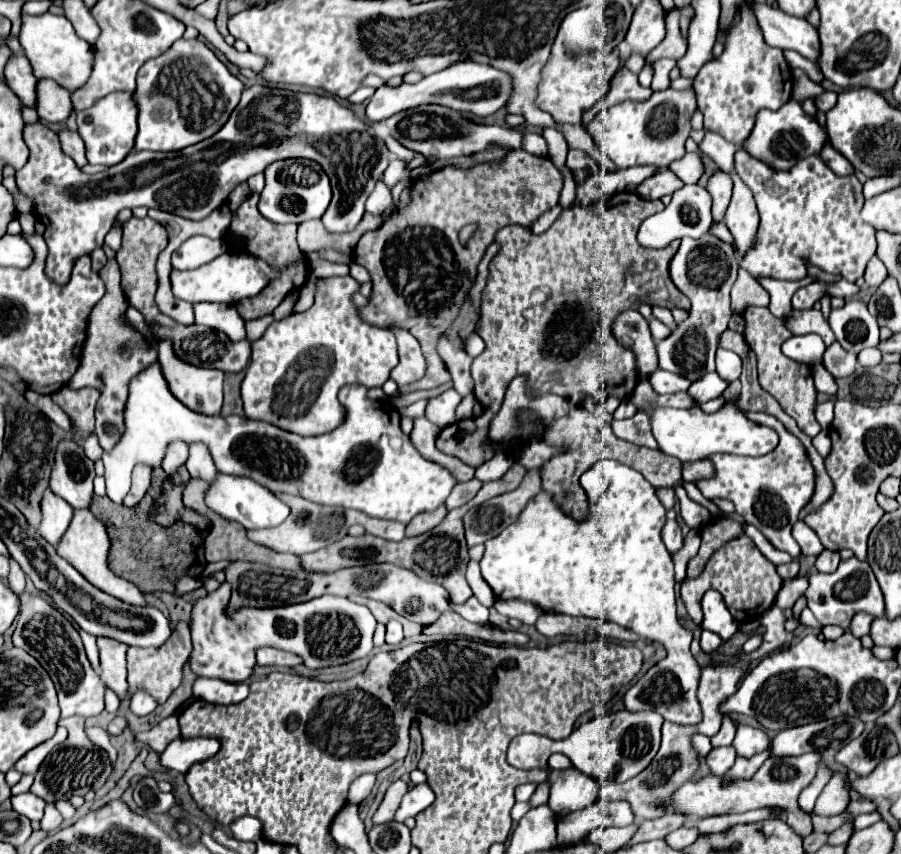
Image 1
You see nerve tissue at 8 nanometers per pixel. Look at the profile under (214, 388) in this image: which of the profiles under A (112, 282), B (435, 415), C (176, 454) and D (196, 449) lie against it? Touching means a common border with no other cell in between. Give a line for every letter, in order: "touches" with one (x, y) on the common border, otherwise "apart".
A: touches (156, 352)
B: apart
C: apart
D: apart

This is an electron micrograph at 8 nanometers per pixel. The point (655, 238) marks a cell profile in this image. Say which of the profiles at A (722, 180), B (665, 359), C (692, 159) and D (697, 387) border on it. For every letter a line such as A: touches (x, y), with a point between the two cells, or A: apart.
A: touches (711, 204)
B: touches (694, 238)
C: touches (690, 185)
D: apart

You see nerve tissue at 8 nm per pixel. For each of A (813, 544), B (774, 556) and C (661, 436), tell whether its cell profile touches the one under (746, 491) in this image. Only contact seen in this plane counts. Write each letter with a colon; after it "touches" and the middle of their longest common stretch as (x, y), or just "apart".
A: touches (791, 530)
B: touches (759, 531)
C: touches (751, 456)

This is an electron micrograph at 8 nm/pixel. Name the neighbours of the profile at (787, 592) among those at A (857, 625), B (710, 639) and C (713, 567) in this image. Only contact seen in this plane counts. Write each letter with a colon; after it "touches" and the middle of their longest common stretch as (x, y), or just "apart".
A: apart
B: apart
C: touches (777, 592)

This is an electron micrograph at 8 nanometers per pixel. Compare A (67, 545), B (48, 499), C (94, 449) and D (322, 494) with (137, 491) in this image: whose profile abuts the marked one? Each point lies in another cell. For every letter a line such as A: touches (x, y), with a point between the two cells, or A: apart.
A: apart
B: apart
C: apart
D: touches (130, 477)

